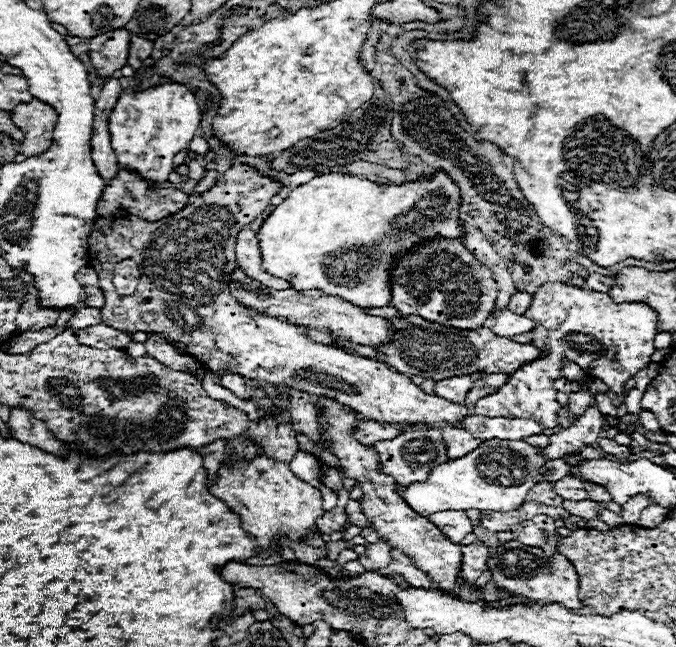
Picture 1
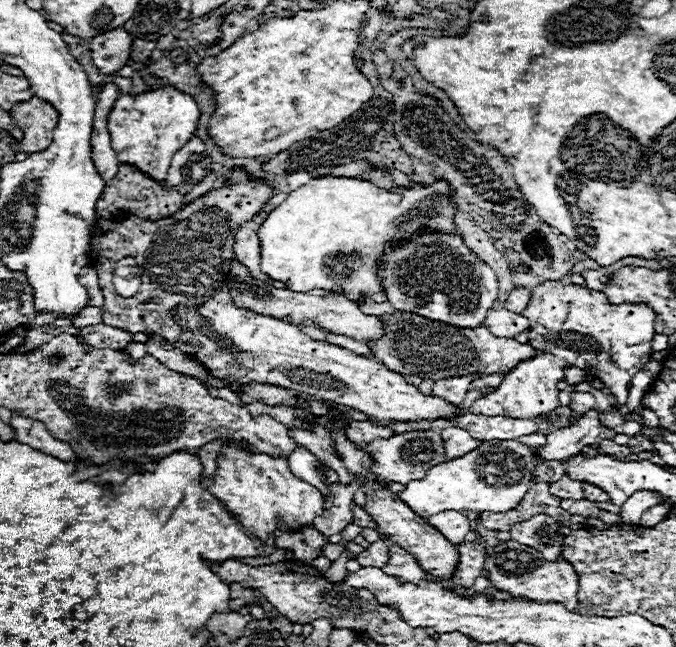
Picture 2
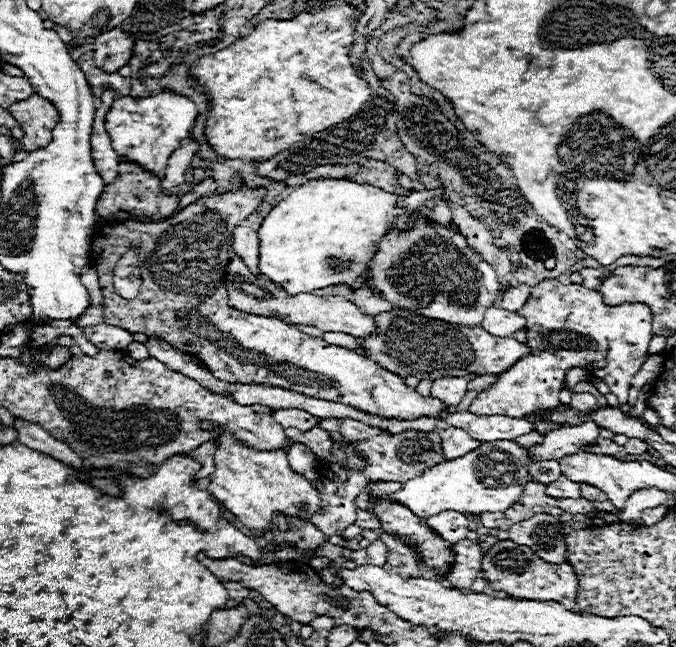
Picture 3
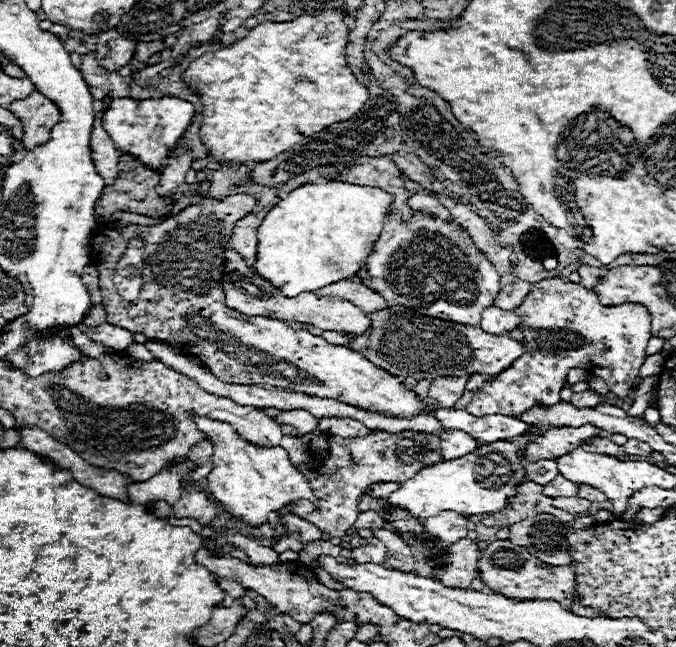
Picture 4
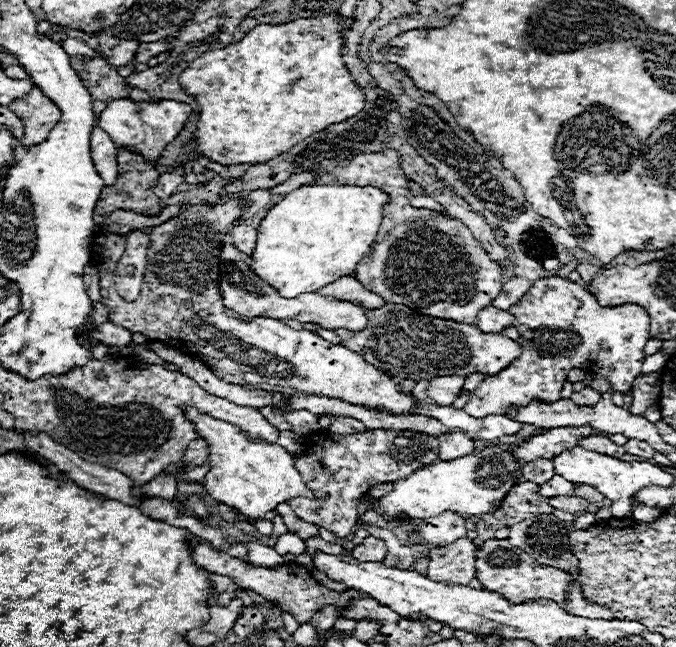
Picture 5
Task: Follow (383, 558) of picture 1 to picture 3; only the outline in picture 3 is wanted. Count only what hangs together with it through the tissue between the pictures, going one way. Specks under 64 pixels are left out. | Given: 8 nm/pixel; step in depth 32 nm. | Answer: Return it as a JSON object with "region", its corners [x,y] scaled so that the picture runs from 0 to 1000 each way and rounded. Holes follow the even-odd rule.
{"region":[[[556,835],[556,838],[547,838],[544,847],[536,847],[530,853],[518,853],[512,850],[512,862],[524,866],[527,872],[553,872],[553,875],[568,875],[571,866],[574,866],[574,847],[568,844],[565,835]]]}

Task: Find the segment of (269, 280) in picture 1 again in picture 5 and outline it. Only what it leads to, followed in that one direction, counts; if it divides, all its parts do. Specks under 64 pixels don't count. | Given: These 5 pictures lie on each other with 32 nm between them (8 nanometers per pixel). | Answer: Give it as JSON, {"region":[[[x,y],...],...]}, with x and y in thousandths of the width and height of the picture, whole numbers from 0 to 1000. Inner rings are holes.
{"region":[[[346,349],[343,377],[346,377],[346,383],[352,383],[370,402],[373,389],[376,389],[376,380],[379,380],[379,352],[373,352],[373,349]]]}

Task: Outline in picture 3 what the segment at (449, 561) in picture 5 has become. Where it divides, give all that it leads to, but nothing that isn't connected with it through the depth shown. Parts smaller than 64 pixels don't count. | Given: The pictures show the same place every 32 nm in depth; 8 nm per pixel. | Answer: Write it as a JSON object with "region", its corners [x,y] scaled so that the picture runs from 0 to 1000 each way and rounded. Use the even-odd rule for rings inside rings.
{"region":[[[680,835],[678,841],[672,841],[672,853],[675,853],[678,872],[672,872],[672,878],[657,893],[657,900],[666,903],[666,906],[695,909],[698,900],[713,890],[716,850],[713,850],[713,844],[707,838]]]}

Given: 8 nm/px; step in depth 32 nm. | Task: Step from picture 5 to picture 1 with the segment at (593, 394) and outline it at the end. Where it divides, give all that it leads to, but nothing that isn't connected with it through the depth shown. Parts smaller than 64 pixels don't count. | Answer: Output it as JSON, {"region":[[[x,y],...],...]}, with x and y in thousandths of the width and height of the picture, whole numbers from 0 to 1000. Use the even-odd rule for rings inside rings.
{"region":[[[843,606],[840,609],[840,634],[849,643],[861,643],[861,637],[867,637],[867,631],[876,624],[876,612],[870,606]]]}

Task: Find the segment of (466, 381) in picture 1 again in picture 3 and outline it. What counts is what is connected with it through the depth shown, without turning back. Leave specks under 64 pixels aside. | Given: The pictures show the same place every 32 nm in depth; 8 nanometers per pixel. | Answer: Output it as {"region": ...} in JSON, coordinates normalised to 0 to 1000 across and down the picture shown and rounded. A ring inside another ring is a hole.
{"region":[[[683,581],[683,584],[648,584],[639,594],[636,612],[648,612],[651,618],[660,618],[660,624],[678,624],[678,618],[686,615],[692,590],[698,581]]]}

